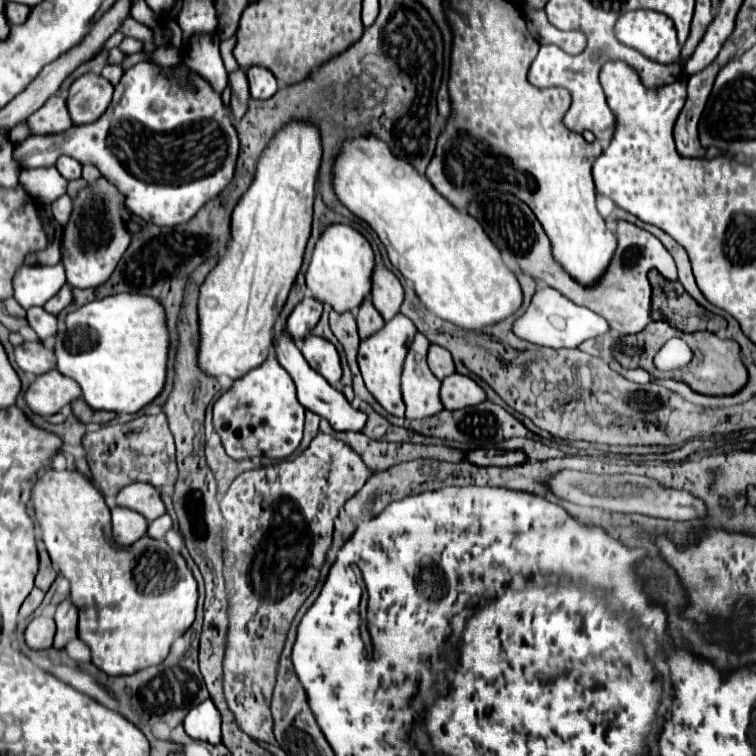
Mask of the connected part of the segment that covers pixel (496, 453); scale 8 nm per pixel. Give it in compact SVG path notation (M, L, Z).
M476 450L476 452L466 452L464 460L476 466L514 466L526 462L524 452L502 452L502 450Z

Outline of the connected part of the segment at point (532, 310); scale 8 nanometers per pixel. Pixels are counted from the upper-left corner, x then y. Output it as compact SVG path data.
M544 284L534 292L526 312L516 318L516 322L512 324L512 332L518 338L532 342L536 346L546 346L546 348L558 350L558 348L576 348L584 340L606 334L608 322L602 316L598 316L596 312L592 312L584 306L576 306L572 300L562 296L558 290Z

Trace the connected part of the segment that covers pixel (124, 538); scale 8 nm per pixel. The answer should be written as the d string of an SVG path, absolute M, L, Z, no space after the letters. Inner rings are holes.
M116 506L112 510L112 528L114 528L114 540L122 546L130 546L138 538L142 538L148 530L148 520L142 514L136 514L136 510Z

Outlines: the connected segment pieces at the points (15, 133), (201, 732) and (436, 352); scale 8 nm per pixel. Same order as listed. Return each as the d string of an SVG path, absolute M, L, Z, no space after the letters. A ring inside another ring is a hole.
M28 122L16 124L16 126L10 130L10 142L12 142L12 144L16 144L18 140L22 142L22 140L26 140L30 134L32 134L32 132L30 132L30 128L28 128Z
M206 700L204 704L192 708L192 712L188 712L184 720L186 734L194 740L202 740L208 744L222 744L220 724L220 712L212 704L212 700Z
M432 344L430 352L428 352L428 366L432 368L432 372L434 372L434 376L438 380L444 380L446 376L450 376L450 374L456 372L450 352L446 348L436 346L436 344Z

